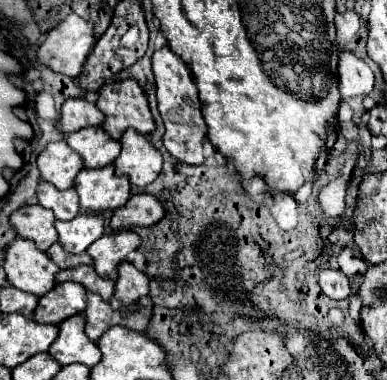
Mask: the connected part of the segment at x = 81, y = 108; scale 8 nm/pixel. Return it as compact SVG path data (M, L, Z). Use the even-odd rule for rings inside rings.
M68 98L62 104L62 116L58 120L58 130L64 134L76 132L80 128L98 126L104 122L104 114L96 108L94 102L86 98Z

